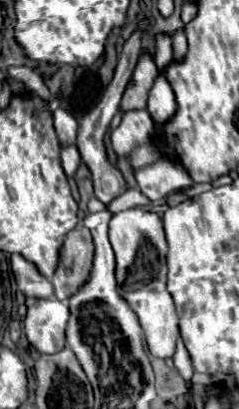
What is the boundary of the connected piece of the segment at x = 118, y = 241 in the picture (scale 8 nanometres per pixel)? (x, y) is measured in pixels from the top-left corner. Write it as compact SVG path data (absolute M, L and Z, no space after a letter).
M141 208L119 212L109 222L109 242L115 252L115 276L119 284L119 294L137 314L147 338L149 352L157 358L171 358L179 338L179 328L173 300L165 290L167 242L161 218L155 212L147 212Z

